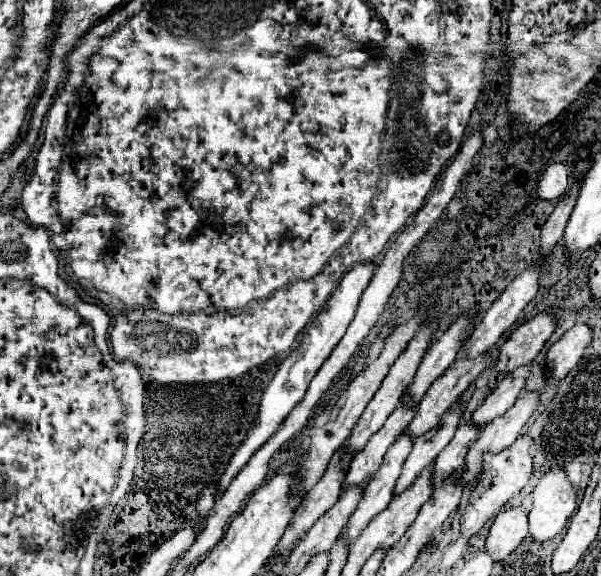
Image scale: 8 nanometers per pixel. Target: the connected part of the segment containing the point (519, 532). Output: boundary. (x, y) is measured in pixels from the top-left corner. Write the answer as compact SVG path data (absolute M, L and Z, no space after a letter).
M513 506L499 512L487 534L487 552L493 560L503 560L527 536L527 508Z

